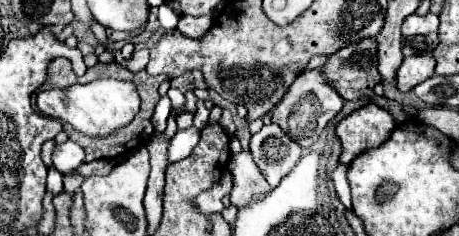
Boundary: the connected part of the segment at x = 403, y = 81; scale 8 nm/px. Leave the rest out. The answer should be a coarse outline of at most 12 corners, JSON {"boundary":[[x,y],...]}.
{"boundary":[[432,54],[404,58],[396,76],[408,92],[434,74]]}

